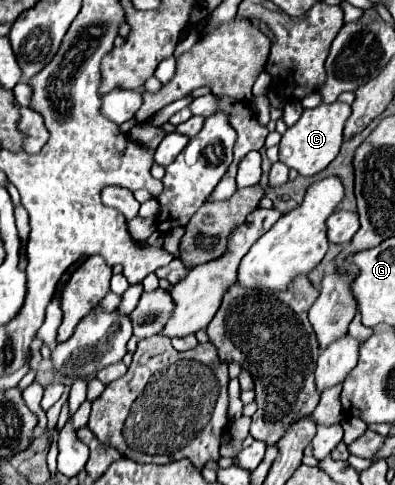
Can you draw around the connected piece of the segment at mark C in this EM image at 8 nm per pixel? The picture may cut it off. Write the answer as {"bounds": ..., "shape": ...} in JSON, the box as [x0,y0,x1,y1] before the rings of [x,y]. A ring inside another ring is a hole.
{"bounds":[279,102,351,176],"shape":[[[343,102],[319,104],[313,110],[305,110],[295,126],[287,128],[279,142],[279,160],[289,168],[297,170],[301,176],[315,176],[325,170],[329,162],[337,156],[343,142],[343,126],[351,114],[351,106]]]}

